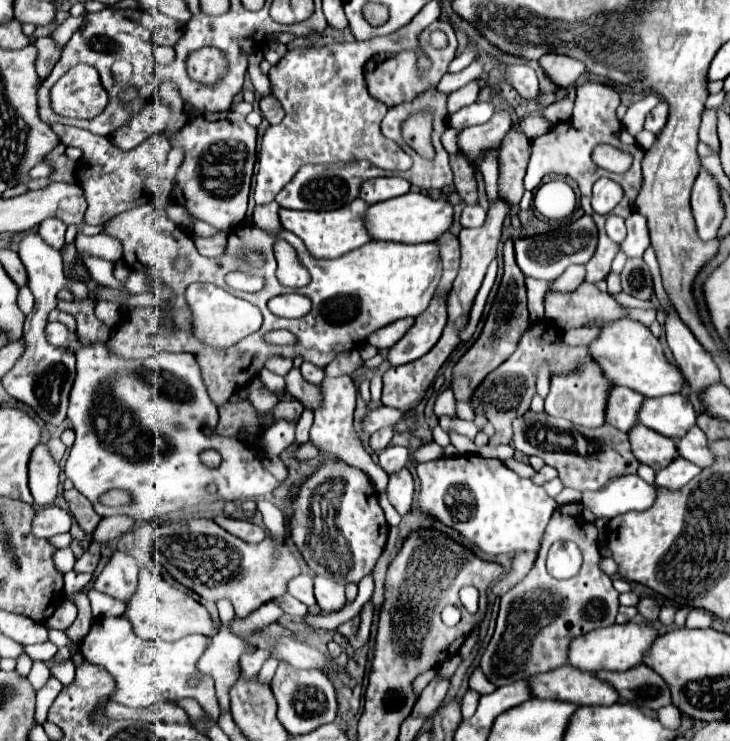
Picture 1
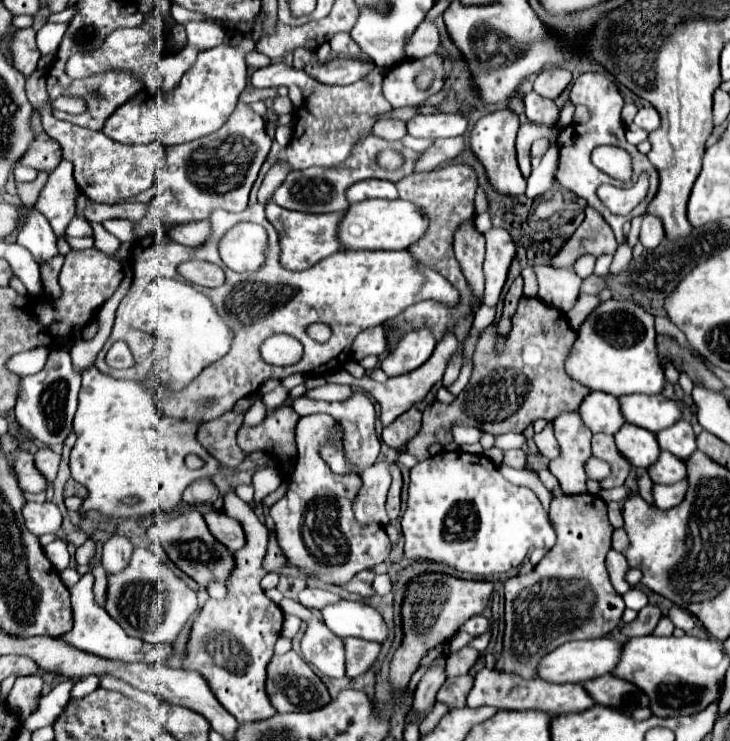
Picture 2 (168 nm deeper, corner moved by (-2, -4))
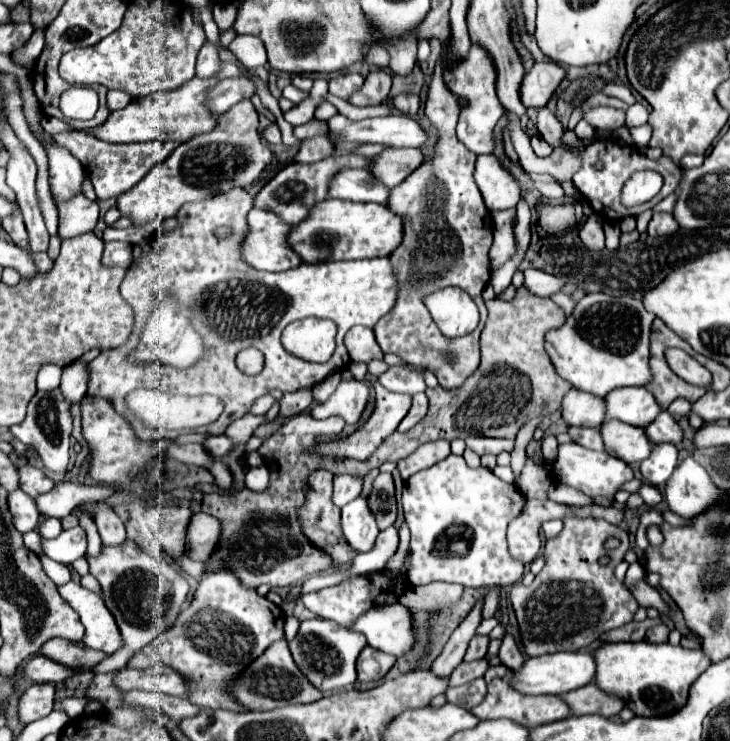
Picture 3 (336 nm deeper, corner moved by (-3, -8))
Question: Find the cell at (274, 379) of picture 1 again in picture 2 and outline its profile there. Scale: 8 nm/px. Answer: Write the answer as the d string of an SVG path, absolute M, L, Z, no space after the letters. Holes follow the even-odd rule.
M355 392L347 402L317 402L317 400L311 400L307 396L299 396L299 398L293 398L291 402L293 410L301 416L307 416L307 414L315 414L315 412L325 412L325 414L331 414L343 428L345 428L345 452L349 456L349 460L353 464L359 464L361 470L365 470L367 466L371 466L377 456L379 456L379 438L377 438L377 410L375 406L369 402L369 398L361 392Z

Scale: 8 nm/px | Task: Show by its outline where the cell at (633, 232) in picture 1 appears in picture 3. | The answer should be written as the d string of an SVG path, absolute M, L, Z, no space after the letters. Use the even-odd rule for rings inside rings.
M656 212L648 224L650 236L666 236L678 230L678 222L670 212Z

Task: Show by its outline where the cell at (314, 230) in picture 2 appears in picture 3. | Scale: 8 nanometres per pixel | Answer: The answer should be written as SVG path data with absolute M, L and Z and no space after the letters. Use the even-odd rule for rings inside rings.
M250 210L248 234L242 244L242 258L248 266L266 272L284 272L300 266L298 254L286 244L290 224L284 224L268 210Z

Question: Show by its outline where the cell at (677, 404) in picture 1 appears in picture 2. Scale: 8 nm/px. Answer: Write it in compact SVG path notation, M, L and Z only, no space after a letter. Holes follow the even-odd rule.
M631 394L619 398L621 412L629 424L645 428L653 434L673 426L683 418L681 404L677 400L665 396L645 396L645 394Z

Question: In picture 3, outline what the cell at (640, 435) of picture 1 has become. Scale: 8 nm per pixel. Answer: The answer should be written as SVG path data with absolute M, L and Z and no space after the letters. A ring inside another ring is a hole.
M608 418L608 420L604 420L600 434L604 440L606 452L614 458L624 460L626 464L640 462L640 460L648 458L652 452L652 444L644 436L644 430L632 428L624 422Z

